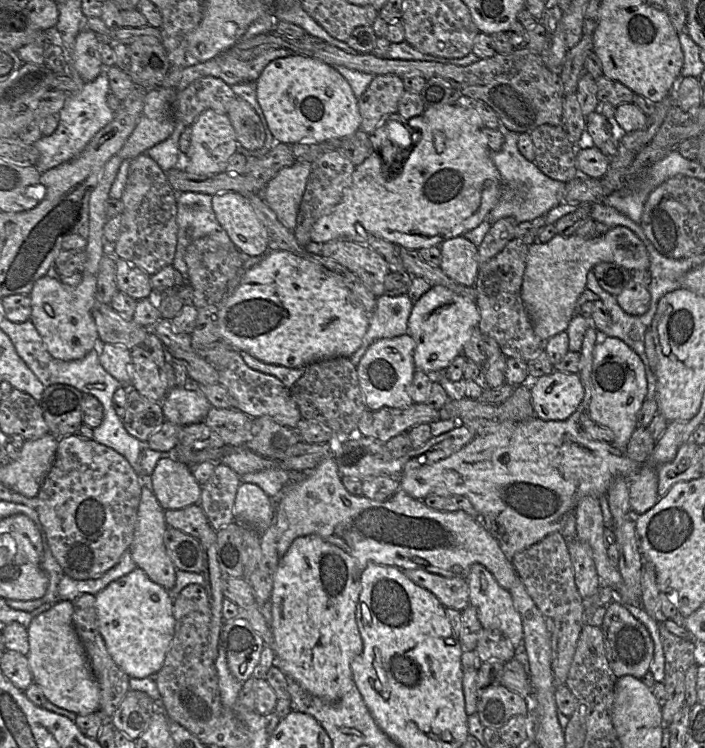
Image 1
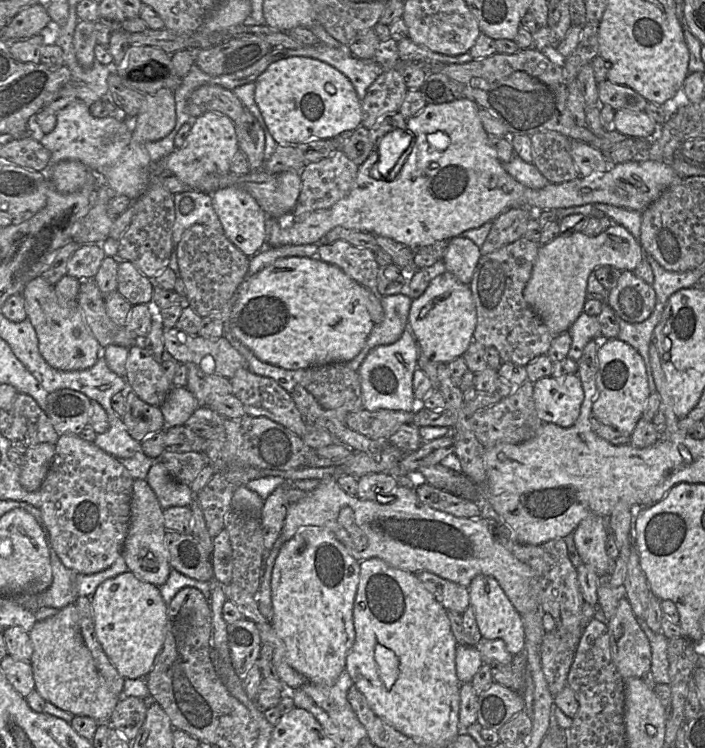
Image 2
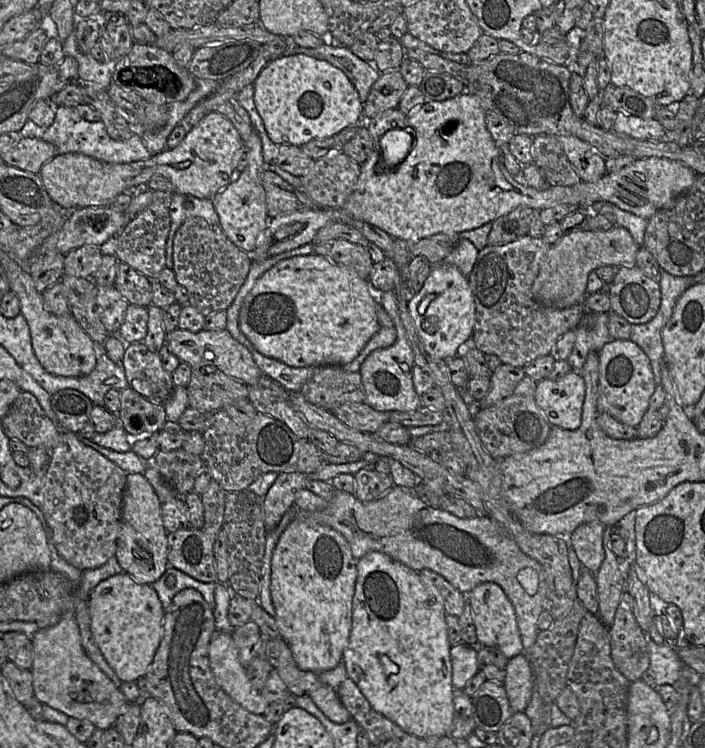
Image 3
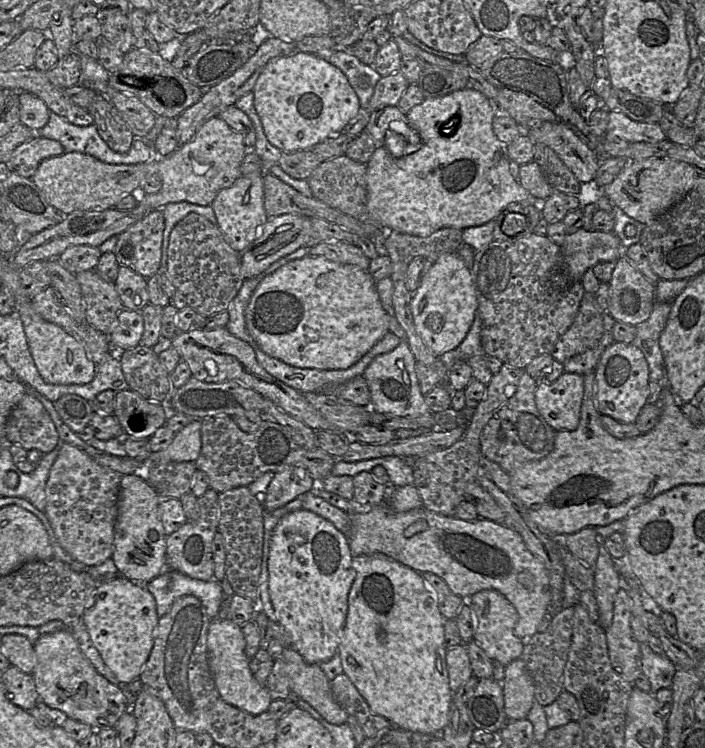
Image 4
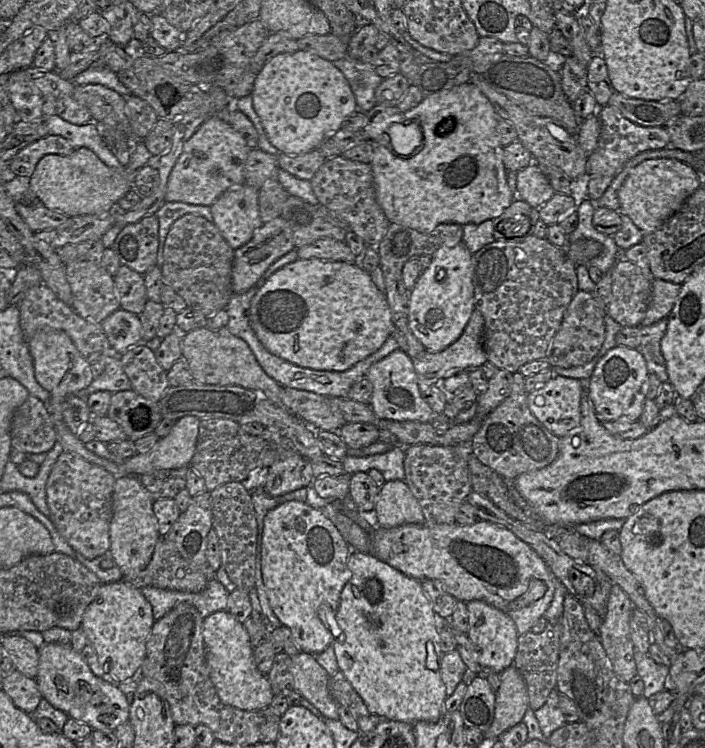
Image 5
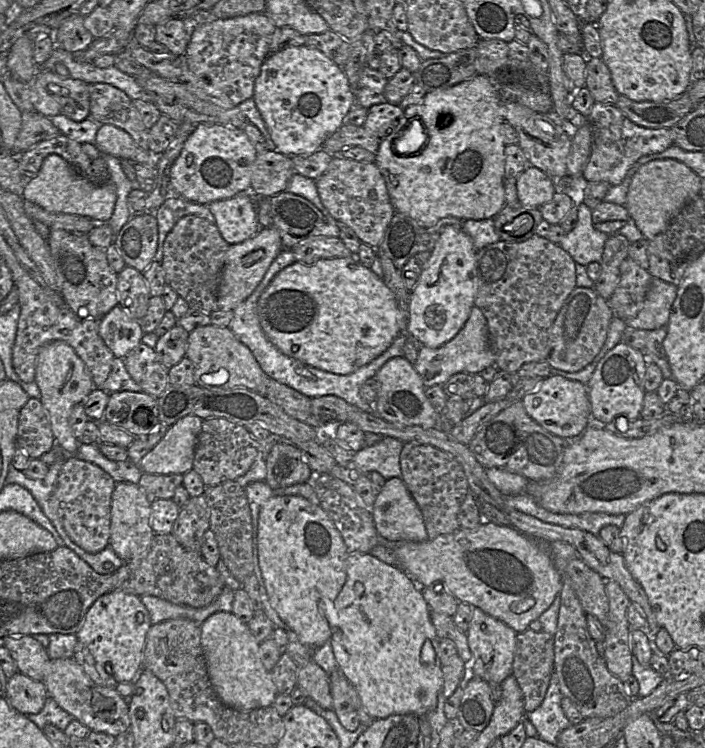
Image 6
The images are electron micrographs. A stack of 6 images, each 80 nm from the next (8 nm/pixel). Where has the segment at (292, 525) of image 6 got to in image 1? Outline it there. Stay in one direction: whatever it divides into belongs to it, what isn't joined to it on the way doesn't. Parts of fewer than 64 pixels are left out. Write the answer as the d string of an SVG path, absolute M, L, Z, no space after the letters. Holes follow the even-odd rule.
M312 534L292 542L274 575L270 601L275 666L325 701L339 701L351 689L351 663L363 651L355 617L361 571L354 557Z

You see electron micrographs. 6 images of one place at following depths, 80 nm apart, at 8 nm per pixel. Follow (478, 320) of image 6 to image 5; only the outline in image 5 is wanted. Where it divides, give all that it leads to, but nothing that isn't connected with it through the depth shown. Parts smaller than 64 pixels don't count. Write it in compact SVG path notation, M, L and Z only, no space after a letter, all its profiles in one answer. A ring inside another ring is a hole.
M475 308L462 335L457 341L441 352L432 353L425 350L412 359L422 396L424 394L423 392L439 380L443 380L443 378L453 370L466 370L482 367L483 364L488 361L484 349L484 327L484 318L481 312Z

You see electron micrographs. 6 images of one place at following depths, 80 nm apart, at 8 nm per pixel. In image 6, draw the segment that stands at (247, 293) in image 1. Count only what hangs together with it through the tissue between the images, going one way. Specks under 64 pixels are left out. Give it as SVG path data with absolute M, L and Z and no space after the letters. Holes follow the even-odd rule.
M356 256L319 259L312 264L295 261L282 269L260 296L257 311L268 339L285 355L315 368L341 375L355 372L385 352L407 327L407 313L400 310L384 280L361 264Z

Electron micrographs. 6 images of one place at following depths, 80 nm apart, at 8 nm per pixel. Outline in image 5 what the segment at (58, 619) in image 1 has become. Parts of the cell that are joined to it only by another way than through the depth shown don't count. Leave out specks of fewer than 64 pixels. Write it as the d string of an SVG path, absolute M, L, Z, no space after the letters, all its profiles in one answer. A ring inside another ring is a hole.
M44 643L39 648L38 672L35 678L42 698L69 718L86 723L93 730L114 731L129 721L130 707L119 686L96 676L82 655L71 644Z

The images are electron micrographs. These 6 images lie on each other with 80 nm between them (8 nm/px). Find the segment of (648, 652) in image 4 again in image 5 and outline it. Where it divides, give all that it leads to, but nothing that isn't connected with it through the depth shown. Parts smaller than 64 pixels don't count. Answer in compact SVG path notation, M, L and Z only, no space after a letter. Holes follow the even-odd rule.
M637 650L634 652L634 658L637 675L644 682L643 696L650 699L651 696L666 690L666 682L670 681L670 667L657 664L649 654L644 654Z

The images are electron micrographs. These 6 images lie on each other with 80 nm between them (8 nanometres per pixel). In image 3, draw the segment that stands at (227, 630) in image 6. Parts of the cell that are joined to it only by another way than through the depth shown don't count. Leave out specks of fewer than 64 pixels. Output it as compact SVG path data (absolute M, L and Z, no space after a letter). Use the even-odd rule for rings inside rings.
M213 632L209 644L209 661L218 685L234 701L254 714L265 713L269 703L250 683L232 633Z

